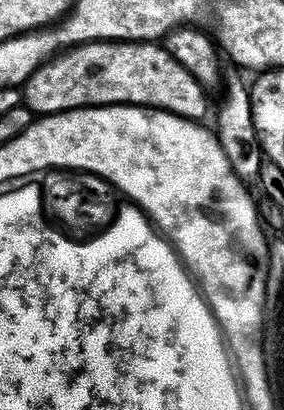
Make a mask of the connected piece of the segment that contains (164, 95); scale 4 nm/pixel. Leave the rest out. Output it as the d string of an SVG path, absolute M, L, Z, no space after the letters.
M97 42L82 44L44 64L28 79L22 96L29 111L40 118L79 108L139 106L200 122L208 112L209 93L159 43Z

